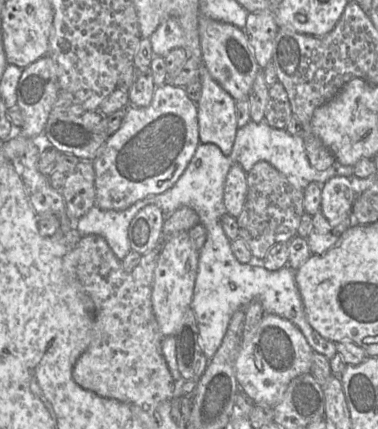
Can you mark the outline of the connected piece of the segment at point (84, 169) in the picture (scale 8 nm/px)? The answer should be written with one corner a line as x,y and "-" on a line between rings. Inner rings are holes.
81,160
74,172
67,175
60,190
73,222
86,215
96,205
96,174
92,161

